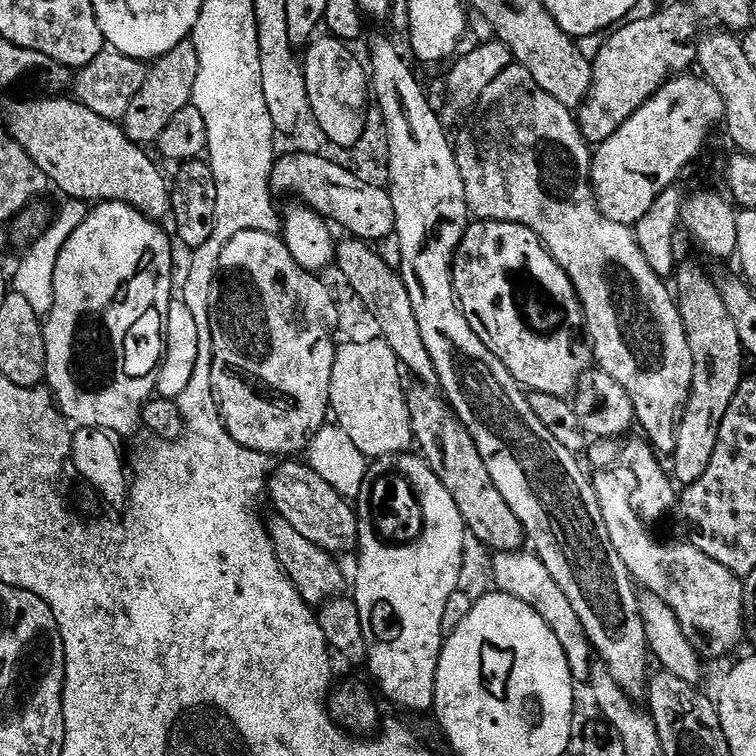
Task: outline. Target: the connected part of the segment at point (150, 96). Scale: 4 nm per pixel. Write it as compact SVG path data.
M185 42L174 46L174 50L151 61L150 67L145 71L142 86L134 94L122 121L124 134L129 140L141 146L155 145L162 130L166 130L170 118L174 118L178 110L193 103L192 87L195 86L196 75L200 72L200 60L190 45L191 43Z

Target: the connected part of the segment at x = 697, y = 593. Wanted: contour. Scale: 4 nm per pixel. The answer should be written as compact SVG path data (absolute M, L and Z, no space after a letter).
M653 538L652 546L622 546L618 549L618 554L622 556L622 562L625 563L635 583L656 600L667 602L670 610L674 610L686 638L690 638L697 652L705 657L724 656L739 640L742 640L744 586L741 577L735 576L730 570L721 568L718 562L714 562L714 558L702 554L702 550L698 550L690 542L674 543L661 542Z

